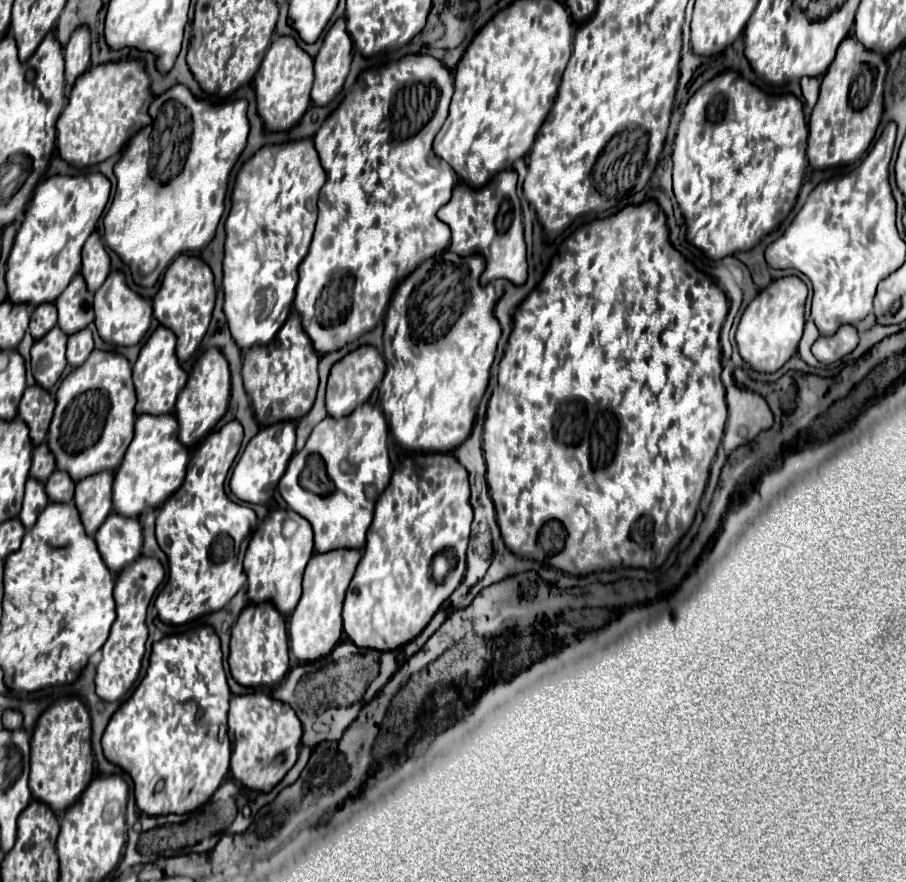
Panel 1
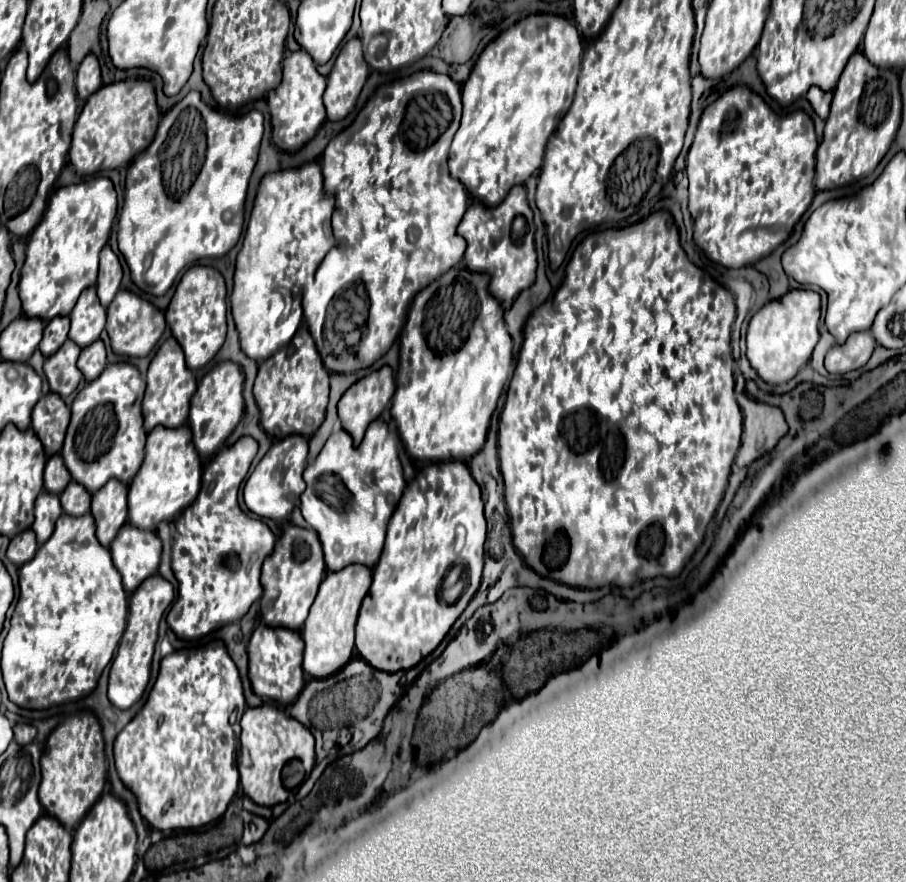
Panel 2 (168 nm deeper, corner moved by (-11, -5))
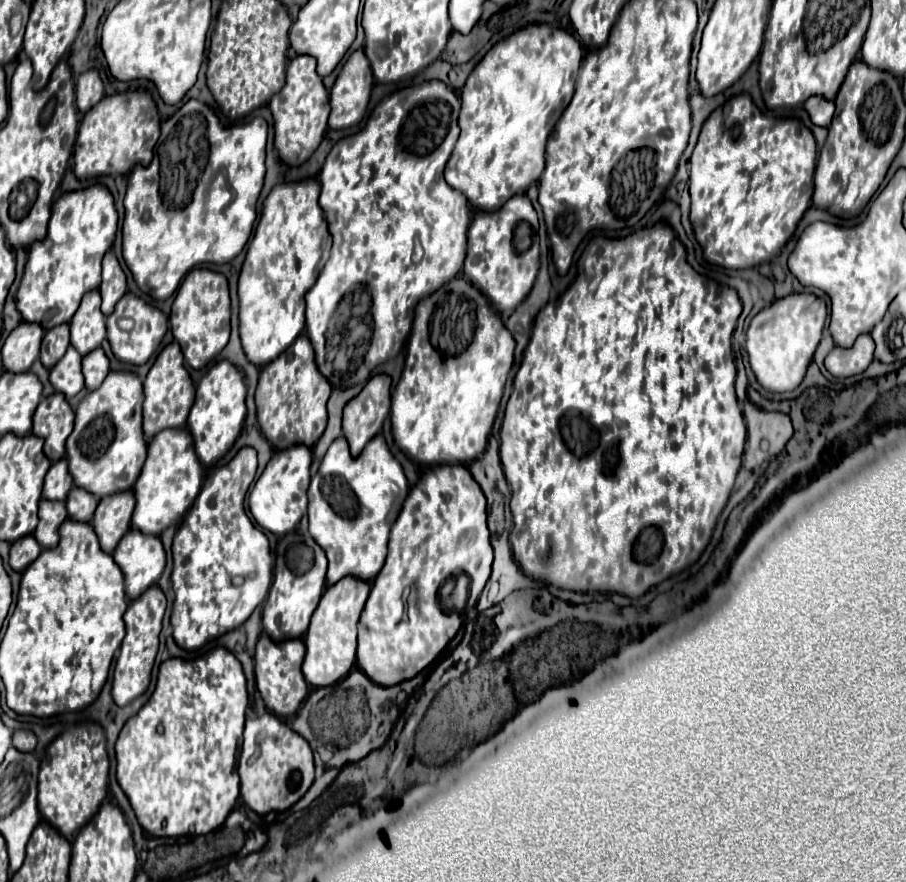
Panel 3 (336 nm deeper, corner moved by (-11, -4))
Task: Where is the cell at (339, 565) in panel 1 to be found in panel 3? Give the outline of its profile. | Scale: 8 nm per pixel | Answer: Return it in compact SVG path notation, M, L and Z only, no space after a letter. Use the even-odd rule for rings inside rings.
M347 576L333 586L327 586L317 610L311 616L311 624L305 640L307 654L303 662L303 674L311 686L323 688L335 684L353 670L355 650L357 650L357 622L367 602L369 590L371 588L367 582L353 576Z

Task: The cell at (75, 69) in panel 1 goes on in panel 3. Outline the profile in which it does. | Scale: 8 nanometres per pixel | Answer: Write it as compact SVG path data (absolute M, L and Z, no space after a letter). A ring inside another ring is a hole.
M87 70L77 78L75 94L76 106L81 114L85 114L103 98L103 82L97 70Z

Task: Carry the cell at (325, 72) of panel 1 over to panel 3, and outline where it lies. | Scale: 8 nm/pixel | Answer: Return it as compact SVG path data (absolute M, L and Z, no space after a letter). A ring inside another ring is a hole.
M363 50L349 56L331 90L329 128L341 130L363 120L373 88L373 72Z

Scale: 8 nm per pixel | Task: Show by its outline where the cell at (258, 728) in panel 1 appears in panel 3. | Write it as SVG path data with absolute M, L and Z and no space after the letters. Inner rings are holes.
M265 712L261 716L247 718L243 738L245 740L237 762L237 772L241 776L241 798L253 812L257 812L259 816L265 816L269 812L283 812L305 796L305 792L313 784L315 768L313 768L313 752L303 736L293 732L275 714ZM293 772L301 774L299 794L295 796L289 786L289 778Z

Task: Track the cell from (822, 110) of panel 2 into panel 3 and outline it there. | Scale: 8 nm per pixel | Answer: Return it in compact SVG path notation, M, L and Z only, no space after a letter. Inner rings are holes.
M811 96L807 102L805 102L805 110L811 118L811 122L815 126L823 126L827 128L833 120L833 112L835 112L835 104L821 98L821 96Z

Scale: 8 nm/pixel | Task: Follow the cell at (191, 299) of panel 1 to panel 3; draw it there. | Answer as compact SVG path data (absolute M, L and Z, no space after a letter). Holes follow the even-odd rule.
M193 270L185 276L181 288L177 290L173 308L171 308L171 332L179 342L187 364L195 370L207 366L229 342L229 316L231 300L227 278L211 270Z

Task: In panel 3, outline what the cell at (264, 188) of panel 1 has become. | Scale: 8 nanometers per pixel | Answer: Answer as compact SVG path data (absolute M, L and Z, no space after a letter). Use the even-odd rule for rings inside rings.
M309 178L309 180L303 180L303 182L293 182L293 184L279 184L271 190L271 194L267 196L265 204L263 204L263 214L261 214L261 220L257 224L257 230L255 230L255 236L253 236L253 242L249 242L249 248L247 248L247 256L245 256L245 262L243 262L243 268L241 268L241 274L239 274L239 332L241 332L241 344L243 344L243 350L247 354L247 358L255 364L255 366L265 366L269 362L273 362L285 348L289 348L295 338L303 332L305 328L305 294L307 290L315 284L321 268L325 266L327 258L329 258L329 250L331 250L331 236L329 236L329 230L327 230L327 222L323 220L323 210L319 206L319 184L317 180Z

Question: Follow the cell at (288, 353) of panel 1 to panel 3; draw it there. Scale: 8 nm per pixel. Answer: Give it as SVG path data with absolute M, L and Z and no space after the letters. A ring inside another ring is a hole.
M301 334L277 360L263 366L255 392L257 420L263 436L275 450L285 450L297 444L313 448L327 426L327 400L331 384L321 376L315 364L315 354L309 338Z

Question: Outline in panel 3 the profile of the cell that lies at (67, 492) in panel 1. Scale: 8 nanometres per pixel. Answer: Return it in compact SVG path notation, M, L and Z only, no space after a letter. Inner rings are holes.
M77 486L67 496L67 512L71 520L77 520L77 522L91 522L97 504L99 500L91 492Z

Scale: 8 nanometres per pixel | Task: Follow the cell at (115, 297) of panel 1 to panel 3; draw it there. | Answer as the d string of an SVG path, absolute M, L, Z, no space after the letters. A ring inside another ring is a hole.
M127 292L127 294L117 302L115 312L107 318L107 340L109 340L111 350L113 350L113 354L115 354L117 360L127 362L127 364L141 366L141 364L145 364L145 362L153 356L153 352L159 348L159 344L161 344L161 340L163 340L167 328L169 328L169 320L167 320L167 316L165 316L159 308L155 308L155 306L143 302L141 298L137 298L135 294L129 294L129 292ZM119 318L131 318L131 320L135 322L133 330L129 330L129 332L121 330L121 328L117 326L117 320L119 320Z

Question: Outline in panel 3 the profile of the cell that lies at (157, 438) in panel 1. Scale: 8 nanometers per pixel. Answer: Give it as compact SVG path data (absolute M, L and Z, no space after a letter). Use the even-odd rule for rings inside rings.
M169 428L159 432L149 444L145 466L133 488L137 506L131 526L145 534L159 536L165 528L179 522L187 514L187 510L193 506L193 500L201 492L201 484L203 464L197 460L191 432L187 428Z

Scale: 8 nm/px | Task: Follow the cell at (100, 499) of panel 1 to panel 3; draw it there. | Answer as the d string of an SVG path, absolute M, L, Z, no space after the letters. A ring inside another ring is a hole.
M131 490L105 496L99 502L91 524L105 552L111 554L117 548L119 540L125 536L125 532L131 528L133 508L135 508L135 496Z

